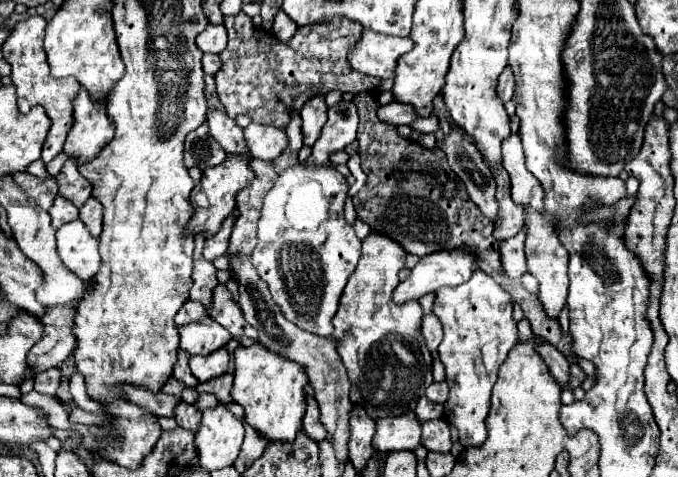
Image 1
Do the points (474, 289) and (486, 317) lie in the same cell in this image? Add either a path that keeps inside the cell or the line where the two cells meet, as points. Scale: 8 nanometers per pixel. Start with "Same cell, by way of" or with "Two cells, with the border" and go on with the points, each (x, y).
Same cell, by way of (481, 303)

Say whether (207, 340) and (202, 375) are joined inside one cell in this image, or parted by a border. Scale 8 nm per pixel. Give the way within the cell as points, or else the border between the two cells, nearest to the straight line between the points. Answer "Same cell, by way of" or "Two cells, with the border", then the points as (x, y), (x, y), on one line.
Two cells, with the border (191, 356), (206, 356), (210, 353), (214, 353), (216, 349), (221, 349), (226, 346)

